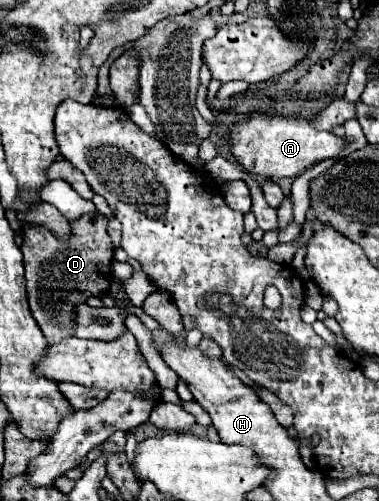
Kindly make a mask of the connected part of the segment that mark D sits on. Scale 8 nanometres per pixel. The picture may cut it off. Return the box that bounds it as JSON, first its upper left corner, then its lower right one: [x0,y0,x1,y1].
[22,215,112,343]

